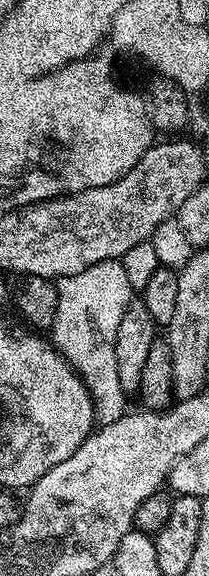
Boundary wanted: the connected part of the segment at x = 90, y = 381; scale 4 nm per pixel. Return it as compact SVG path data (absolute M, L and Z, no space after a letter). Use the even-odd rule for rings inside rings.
M118 259L97 262L79 274L60 279L57 284L56 316L49 329L49 339L85 382L100 425L116 422L129 408L128 393L121 390L117 379L113 342L121 314L125 314L125 306L132 299L133 289Z

